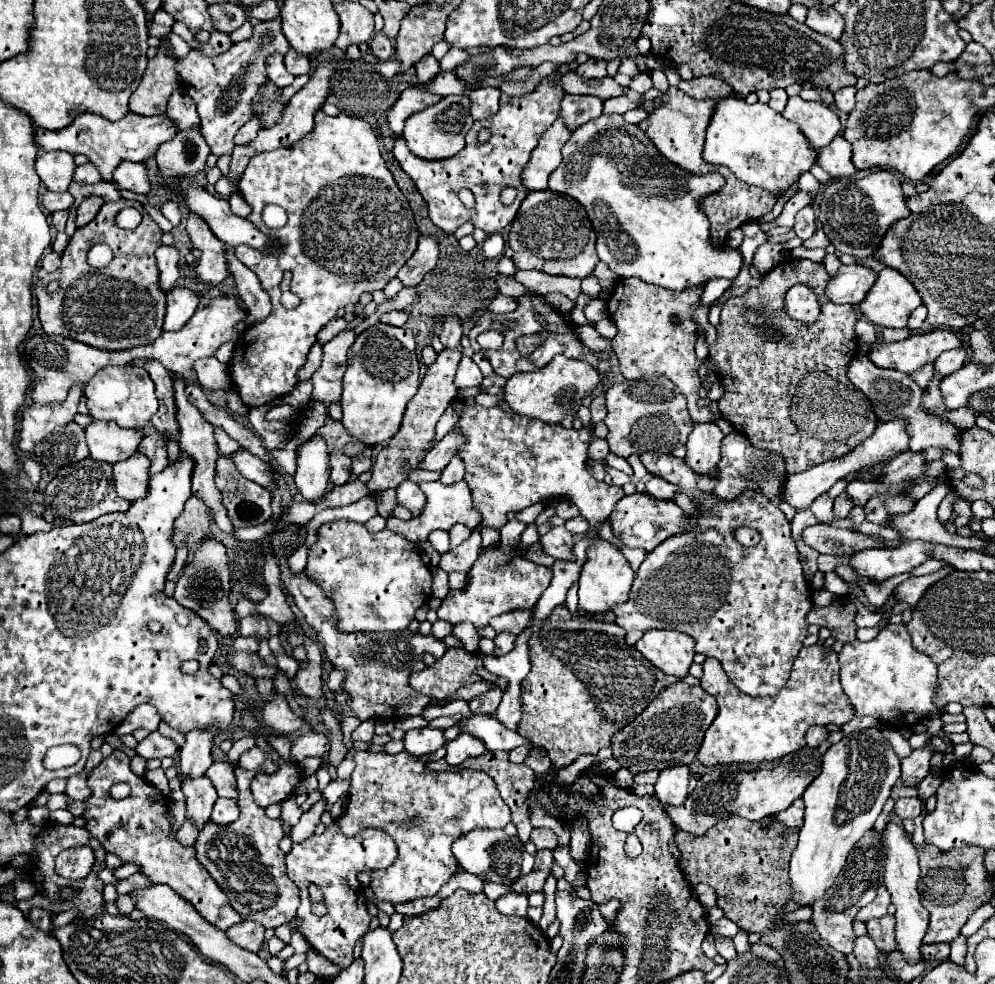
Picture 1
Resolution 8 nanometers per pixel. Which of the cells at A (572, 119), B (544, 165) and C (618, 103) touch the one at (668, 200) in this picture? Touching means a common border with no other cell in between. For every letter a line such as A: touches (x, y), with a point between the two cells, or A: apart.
A: touches (587, 122)
B: touches (560, 162)
C: touches (613, 113)

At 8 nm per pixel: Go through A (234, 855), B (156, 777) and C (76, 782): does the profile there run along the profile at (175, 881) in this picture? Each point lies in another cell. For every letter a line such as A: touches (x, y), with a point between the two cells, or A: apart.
A: touches (217, 885)
B: touches (155, 787)
C: touches (88, 787)

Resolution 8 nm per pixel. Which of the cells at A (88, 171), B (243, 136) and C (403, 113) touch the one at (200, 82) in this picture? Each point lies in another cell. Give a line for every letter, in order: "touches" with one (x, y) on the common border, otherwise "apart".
A: apart
B: touches (240, 128)
C: apart

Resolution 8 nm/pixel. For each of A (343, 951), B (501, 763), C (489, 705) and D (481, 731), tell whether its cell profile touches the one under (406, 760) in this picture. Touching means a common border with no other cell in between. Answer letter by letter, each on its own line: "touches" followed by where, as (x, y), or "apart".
A: touches (377, 828)
B: touches (495, 784)
C: apart
D: apart

